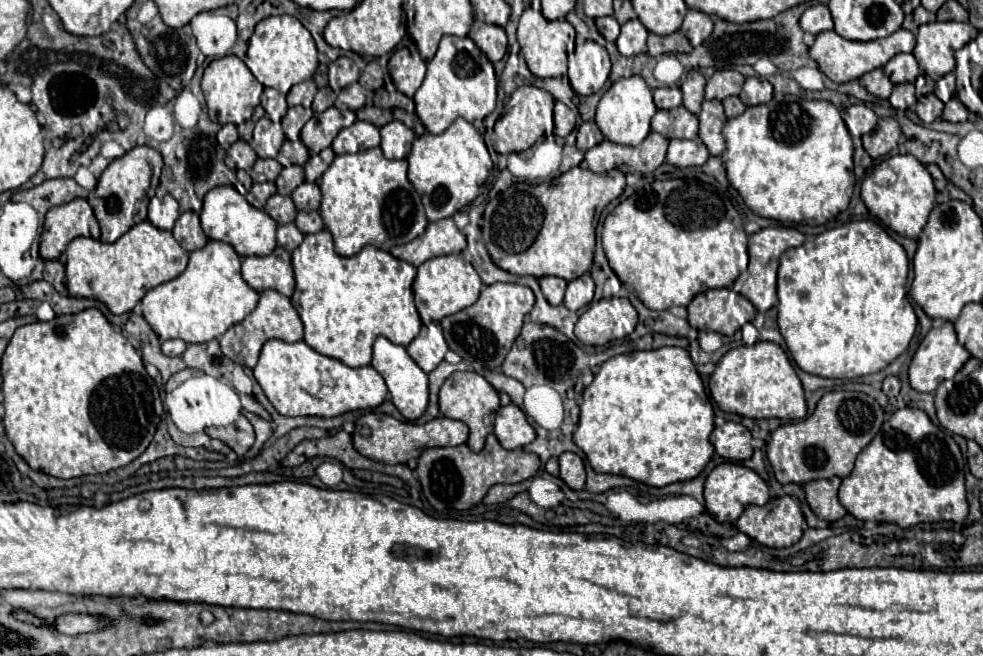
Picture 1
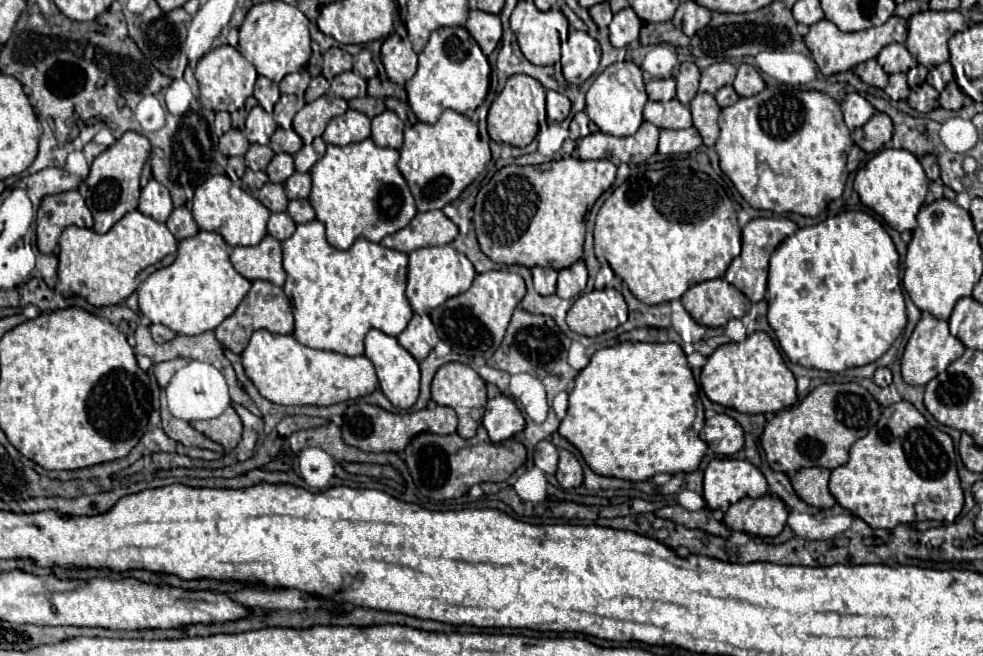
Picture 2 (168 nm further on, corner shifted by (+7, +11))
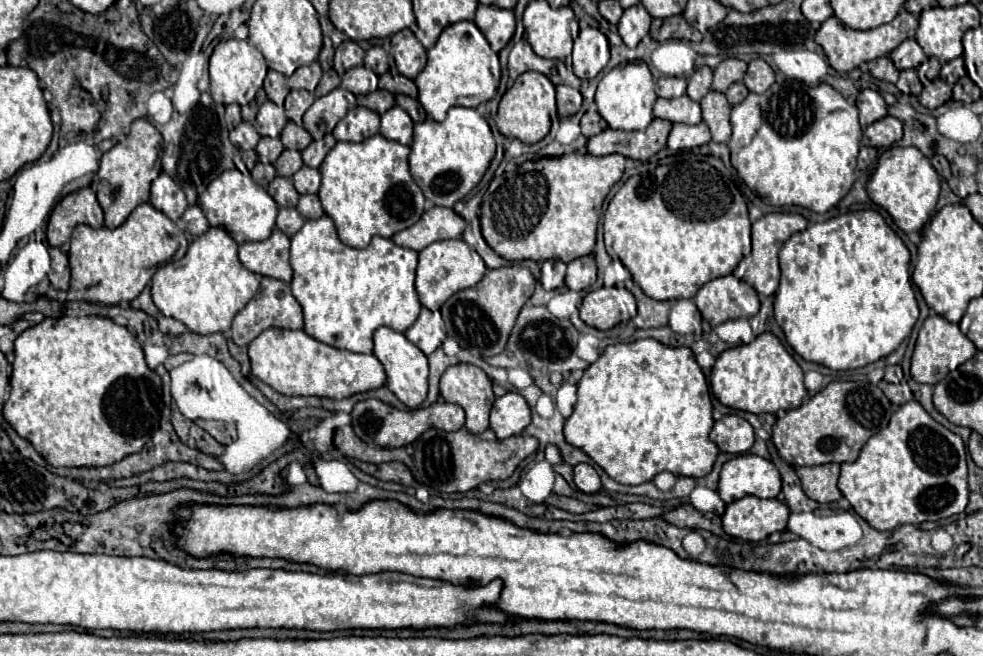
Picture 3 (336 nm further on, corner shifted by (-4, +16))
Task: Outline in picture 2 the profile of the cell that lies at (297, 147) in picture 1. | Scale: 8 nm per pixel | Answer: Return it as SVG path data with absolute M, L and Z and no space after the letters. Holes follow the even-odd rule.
M276 129L274 135L270 137L270 147L274 153L290 153L294 155L300 147L302 147L302 139L294 133L294 131L286 131L286 129Z

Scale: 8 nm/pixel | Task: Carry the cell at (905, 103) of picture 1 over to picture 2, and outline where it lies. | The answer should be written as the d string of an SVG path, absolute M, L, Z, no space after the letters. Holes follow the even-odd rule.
M896 73L890 75L890 83L884 89L892 99L907 99L910 88L907 83L907 77L904 73Z

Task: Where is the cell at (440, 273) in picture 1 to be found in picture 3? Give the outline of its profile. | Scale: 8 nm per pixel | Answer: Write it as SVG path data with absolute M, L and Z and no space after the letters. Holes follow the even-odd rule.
M459 238L441 240L441 242L429 244L427 248L423 248L419 252L415 288L417 288L419 300L425 308L439 310L447 302L447 298L451 298L455 292L475 286L483 278L485 272L487 272L487 266L485 266L483 258L471 246L467 246L463 240L459 240Z

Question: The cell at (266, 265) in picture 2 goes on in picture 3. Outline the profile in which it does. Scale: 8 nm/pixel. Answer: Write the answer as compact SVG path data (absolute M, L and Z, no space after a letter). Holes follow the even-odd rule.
M273 230L263 242L247 242L239 246L241 264L261 276L271 276L283 282L291 282L293 270L289 264L289 236Z

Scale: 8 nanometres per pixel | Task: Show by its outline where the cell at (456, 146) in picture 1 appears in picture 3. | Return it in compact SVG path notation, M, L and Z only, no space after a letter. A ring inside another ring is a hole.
M455 106L447 112L443 122L427 118L425 122L415 124L409 168L427 200L435 206L453 206L479 184L495 153L496 142L489 122L475 108Z

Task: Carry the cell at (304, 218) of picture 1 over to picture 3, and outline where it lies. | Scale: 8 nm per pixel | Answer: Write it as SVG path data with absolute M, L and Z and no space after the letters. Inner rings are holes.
M305 194L299 198L299 204L297 204L297 210L301 212L303 218L321 218L323 216L323 208L321 208L321 202L315 194Z

